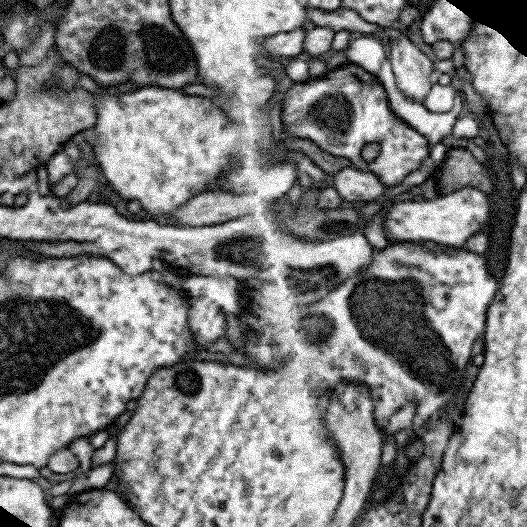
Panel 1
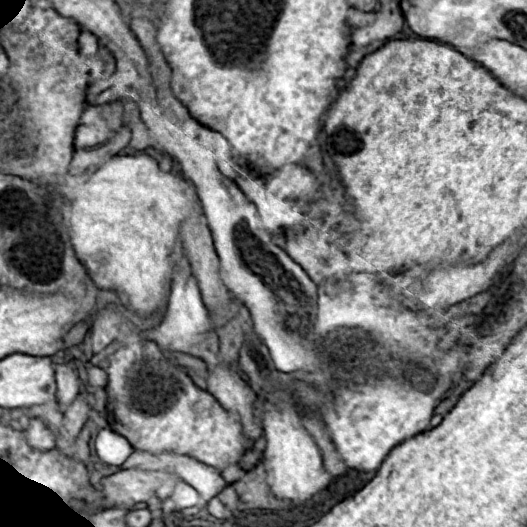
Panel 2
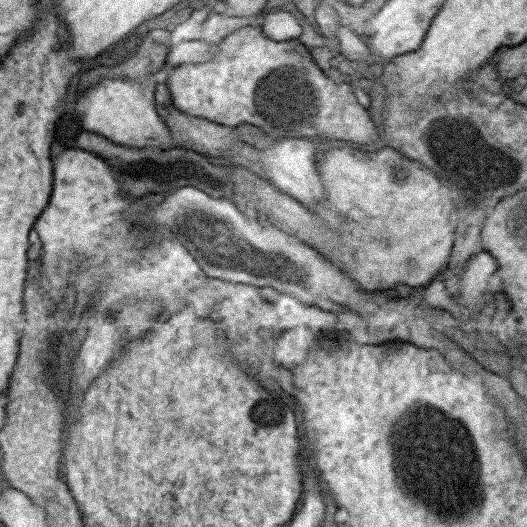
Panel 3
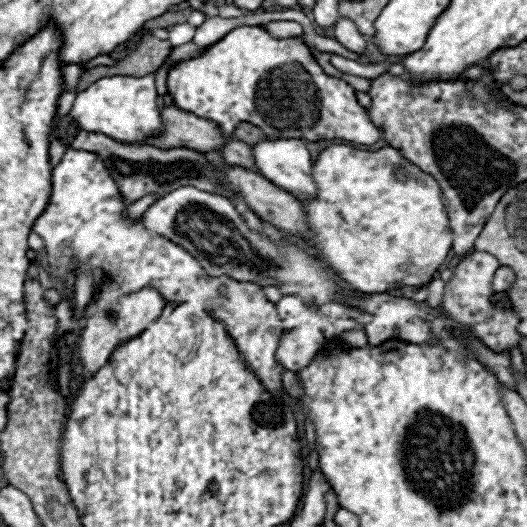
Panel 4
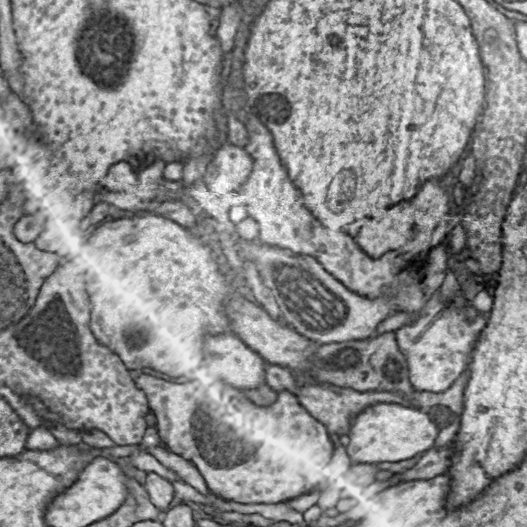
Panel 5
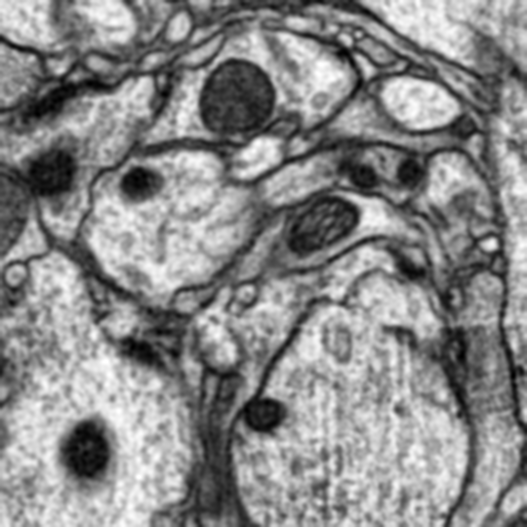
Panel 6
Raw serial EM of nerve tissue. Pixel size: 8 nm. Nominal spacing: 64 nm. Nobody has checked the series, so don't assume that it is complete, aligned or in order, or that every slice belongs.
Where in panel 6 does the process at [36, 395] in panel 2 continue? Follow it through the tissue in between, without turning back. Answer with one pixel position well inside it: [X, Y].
[101, 23]

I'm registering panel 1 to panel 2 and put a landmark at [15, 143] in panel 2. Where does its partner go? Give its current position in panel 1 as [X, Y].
[48, 83]

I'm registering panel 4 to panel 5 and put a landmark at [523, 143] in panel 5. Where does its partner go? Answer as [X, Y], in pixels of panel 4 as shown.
[13, 407]

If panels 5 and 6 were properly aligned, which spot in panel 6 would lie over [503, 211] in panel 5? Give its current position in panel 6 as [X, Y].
[501, 337]

